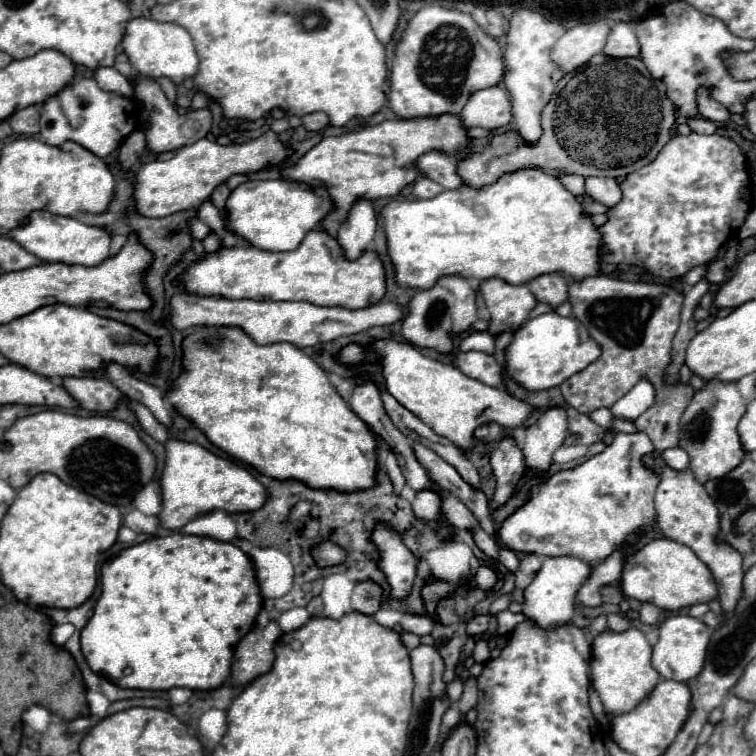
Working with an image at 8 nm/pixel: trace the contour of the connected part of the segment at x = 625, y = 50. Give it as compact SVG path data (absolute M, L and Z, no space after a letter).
M615 22L607 36L607 44L603 48L605 56L611 58L629 58L639 56L639 42L635 30L629 22Z

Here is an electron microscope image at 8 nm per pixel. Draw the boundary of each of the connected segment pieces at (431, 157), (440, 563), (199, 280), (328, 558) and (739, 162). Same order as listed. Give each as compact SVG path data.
M427 152L425 156L419 158L417 162L417 168L427 176L431 178L433 182L441 184L443 188L461 188L463 186L463 180L457 172L457 162L447 156L447 154L439 154L439 152Z
M453 542L445 548L429 550L425 554L425 560L431 566L435 578L449 580L449 582L457 582L465 578L467 574L475 572L475 568L479 566L471 548L463 542Z
M311 230L301 246L293 252L269 252L259 250L255 246L235 246L235 248L221 248L215 254L207 254L197 264L189 266L183 274L185 288L191 294L197 296L223 296L231 300L251 298L251 300L297 300L297 302L309 302L317 306L339 306L339 308L367 308L371 304L377 304L385 298L387 292L387 280L385 280L385 268L377 252L365 250L357 260L347 260L343 248L339 242L329 236L325 230Z
M325 542L325 544L319 544L317 548L313 548L313 558L321 566L333 566L333 564L339 564L341 560L345 560L345 552L341 552L341 548L337 548L335 544Z
M695 132L689 136L673 136L653 164L627 176L621 190L621 204L607 212L609 222L601 226L601 258L607 264L639 264L661 278L679 278L693 266L713 260L721 244L727 242L745 222L745 216L751 210L751 204L745 198L753 196L741 148L729 138L717 134L701 136Z

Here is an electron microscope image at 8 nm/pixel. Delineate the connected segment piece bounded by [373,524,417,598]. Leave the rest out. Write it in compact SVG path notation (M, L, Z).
M379 524L375 528L373 542L381 552L379 566L391 586L391 596L405 598L411 592L415 578L415 556L401 544L401 536L397 536L397 532L387 528L385 524Z

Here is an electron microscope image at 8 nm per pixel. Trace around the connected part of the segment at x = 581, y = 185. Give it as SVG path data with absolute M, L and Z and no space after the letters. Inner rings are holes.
M561 176L559 180L575 196L587 196L587 192L585 192L585 178L583 176Z

